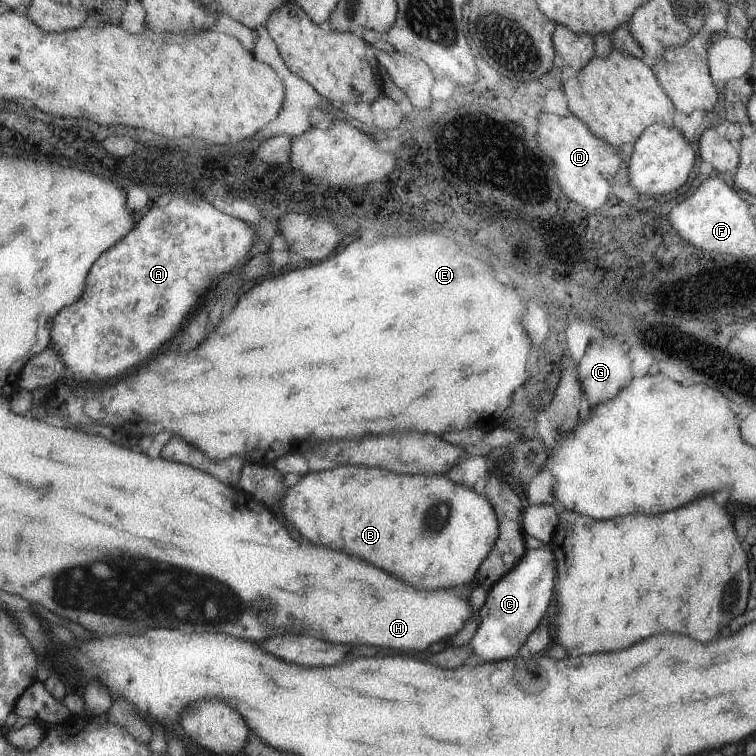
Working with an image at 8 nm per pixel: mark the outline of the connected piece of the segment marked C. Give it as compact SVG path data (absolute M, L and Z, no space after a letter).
M549 546L538 549L526 549L523 556L508 570L495 584L488 590L482 606L478 610L479 622L477 630L469 639L467 645L482 660L491 662L506 659L519 653L520 646L528 638L528 634L539 625L540 620L548 612L551 604L551 594L553 594L553 584L555 584L556 558L553 556Z

